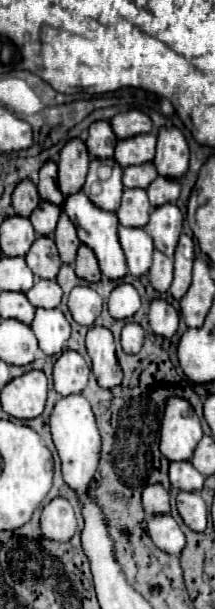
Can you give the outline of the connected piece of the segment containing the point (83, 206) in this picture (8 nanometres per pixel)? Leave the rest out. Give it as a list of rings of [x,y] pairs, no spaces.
[[[83,192],[67,196],[65,212],[69,212],[69,218],[73,220],[73,224],[77,228],[79,240],[83,244],[89,244],[89,248],[93,248],[93,252],[95,252],[95,256],[97,256],[97,260],[101,264],[103,276],[107,276],[111,280],[123,278],[127,274],[127,262],[125,262],[125,254],[123,254],[123,248],[121,248],[119,236],[117,236],[117,226],[119,226],[117,214],[109,212],[109,210],[101,210]]]

